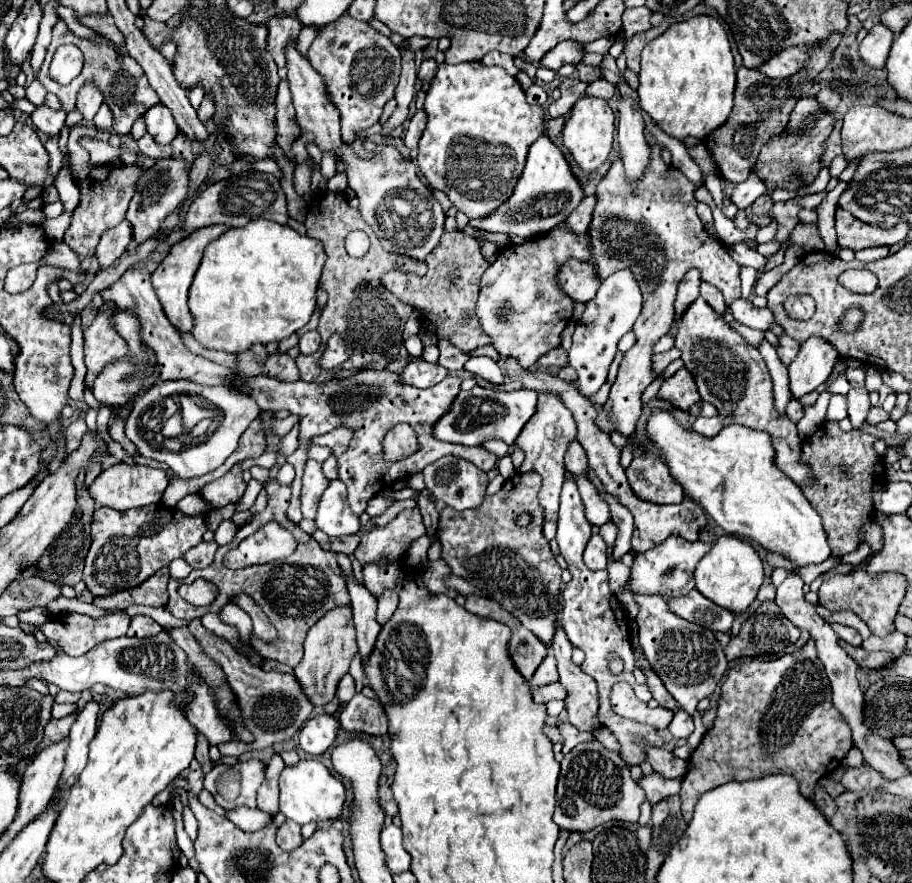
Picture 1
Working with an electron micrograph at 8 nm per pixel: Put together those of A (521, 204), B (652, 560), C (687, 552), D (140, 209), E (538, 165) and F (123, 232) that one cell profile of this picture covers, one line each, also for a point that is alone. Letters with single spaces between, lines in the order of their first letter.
A E
B C
D
F

